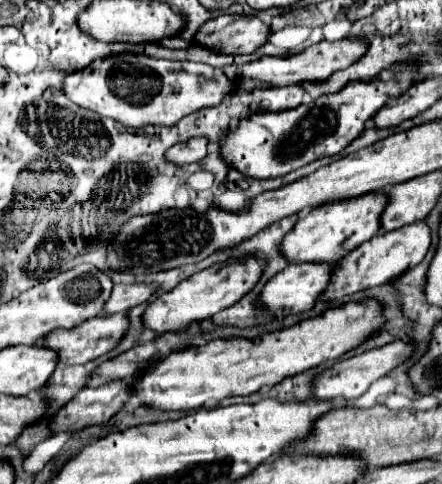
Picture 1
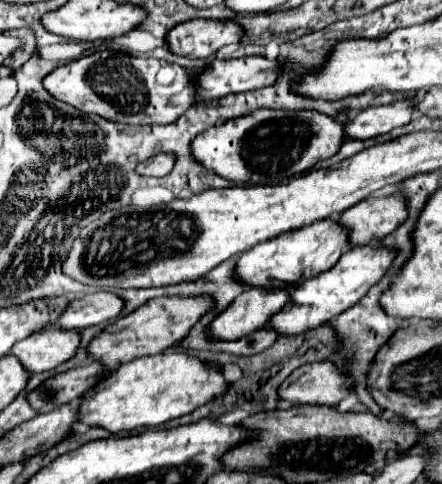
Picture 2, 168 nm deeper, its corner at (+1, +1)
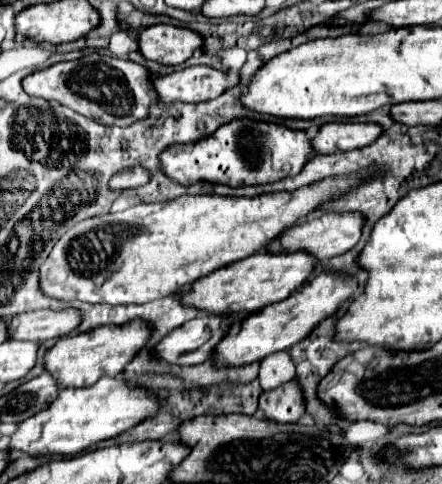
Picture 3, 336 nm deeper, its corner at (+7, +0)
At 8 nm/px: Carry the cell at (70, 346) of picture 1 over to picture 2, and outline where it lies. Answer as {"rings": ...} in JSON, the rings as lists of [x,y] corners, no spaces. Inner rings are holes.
{"rings":[[[47,326],[47,330],[37,330],[29,338],[13,344],[9,354],[15,356],[29,374],[47,372],[73,358],[79,348],[79,340],[77,330]]]}

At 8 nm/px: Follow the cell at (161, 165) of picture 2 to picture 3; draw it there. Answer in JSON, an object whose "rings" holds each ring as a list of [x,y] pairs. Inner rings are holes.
{"rings":[[[137,165],[133,169],[125,169],[121,173],[117,173],[113,179],[111,179],[111,189],[115,191],[121,191],[121,189],[135,189],[139,185],[145,185],[149,183],[151,179],[151,173],[145,171],[145,167]]]}

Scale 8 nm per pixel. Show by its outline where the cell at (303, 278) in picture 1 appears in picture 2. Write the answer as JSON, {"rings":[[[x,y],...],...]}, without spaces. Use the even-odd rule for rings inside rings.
{"rings":[[[245,290],[227,310],[215,316],[205,334],[209,340],[245,338],[251,332],[261,330],[263,322],[267,322],[283,302],[287,302],[287,294],[283,294],[283,290],[271,290],[271,294],[263,294],[263,290]]]}

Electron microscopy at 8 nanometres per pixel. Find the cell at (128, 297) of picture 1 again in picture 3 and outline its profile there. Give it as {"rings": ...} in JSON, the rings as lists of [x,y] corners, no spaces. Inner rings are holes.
{"rings":[[[61,309],[61,311],[31,311],[15,315],[9,323],[11,339],[21,341],[47,341],[69,335],[81,323],[81,315],[77,309]]]}

